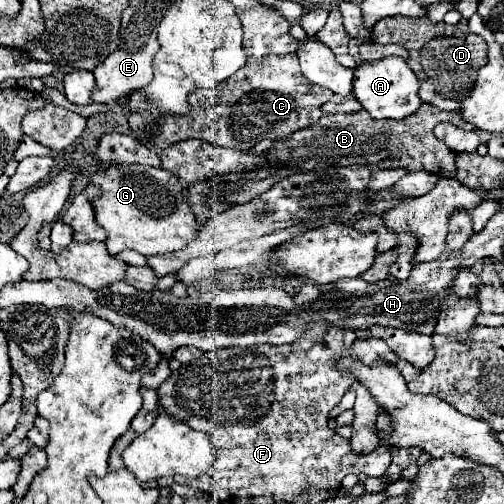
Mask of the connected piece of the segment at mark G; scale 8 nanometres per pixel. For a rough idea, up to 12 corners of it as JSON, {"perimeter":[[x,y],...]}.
{"perimeter":[[109,165],[87,185],[107,251],[163,255],[197,237],[179,179]]}

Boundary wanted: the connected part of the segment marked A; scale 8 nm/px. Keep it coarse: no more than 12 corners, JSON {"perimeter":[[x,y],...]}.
{"perimeter":[[391,55],[361,63],[355,99],[375,119],[421,105],[419,79]]}

